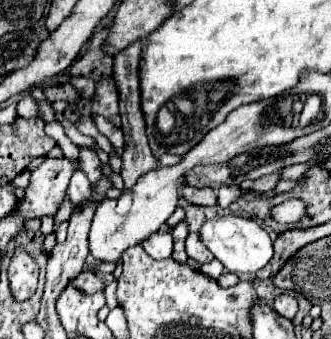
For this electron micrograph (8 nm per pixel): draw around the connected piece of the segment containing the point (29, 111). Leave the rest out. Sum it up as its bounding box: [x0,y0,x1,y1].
[16,96,38,118]

